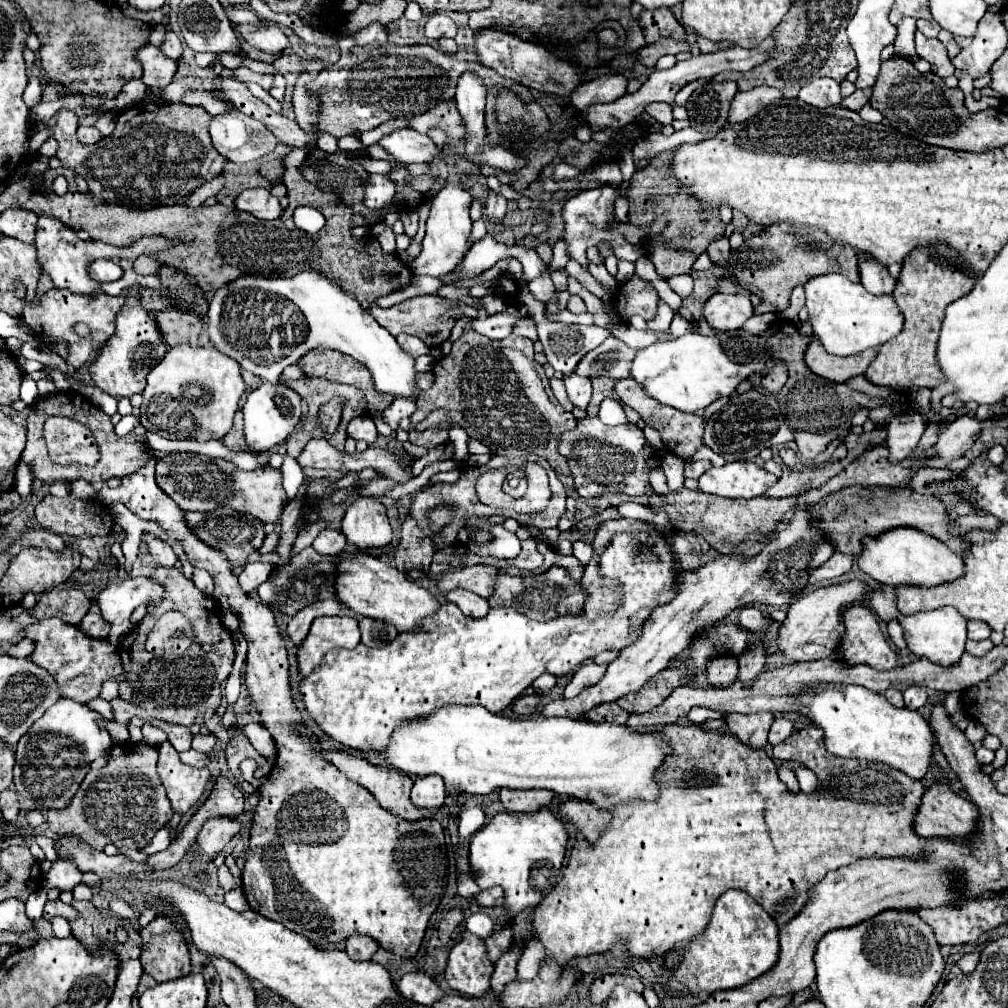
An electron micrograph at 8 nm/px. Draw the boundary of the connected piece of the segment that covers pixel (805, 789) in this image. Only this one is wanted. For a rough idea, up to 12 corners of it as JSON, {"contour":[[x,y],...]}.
{"contour":[[798,767],[794,773],[800,791],[816,791],[818,779],[810,769]]}

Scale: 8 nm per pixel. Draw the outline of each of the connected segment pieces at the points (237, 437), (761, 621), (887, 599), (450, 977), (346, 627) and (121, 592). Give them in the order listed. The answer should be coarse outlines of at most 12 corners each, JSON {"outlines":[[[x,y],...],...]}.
{"outlines":[[[242,413],[234,417],[234,427],[224,437],[232,451],[248,451],[242,433]],[[742,607],[744,629],[764,633],[770,621],[756,607]],[[894,587],[872,591],[870,605],[884,623],[898,619]],[[470,931],[452,945],[446,983],[466,997],[492,989],[494,965]],[[318,617],[298,647],[302,677],[360,643],[354,617]],[[128,577],[94,599],[112,625],[108,641],[130,631],[138,605],[162,603],[164,585]]]}

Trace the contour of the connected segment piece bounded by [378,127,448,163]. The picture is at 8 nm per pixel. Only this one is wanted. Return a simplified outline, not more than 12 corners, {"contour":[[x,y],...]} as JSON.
{"contour":[[410,127],[384,135],[378,145],[402,163],[426,163],[438,151]]}

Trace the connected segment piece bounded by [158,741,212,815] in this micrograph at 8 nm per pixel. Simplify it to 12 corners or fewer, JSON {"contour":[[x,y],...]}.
{"contour":[[158,745],[158,775],[174,813],[184,815],[212,773],[182,765],[176,749]]}

